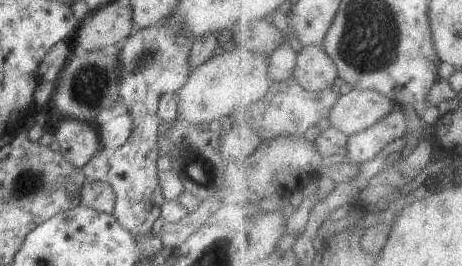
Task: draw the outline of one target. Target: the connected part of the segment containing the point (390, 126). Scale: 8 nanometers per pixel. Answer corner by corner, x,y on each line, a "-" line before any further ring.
396,103
395,110
371,128
354,134
349,141
347,162
360,164
374,159
386,145
406,136
408,115
404,106

